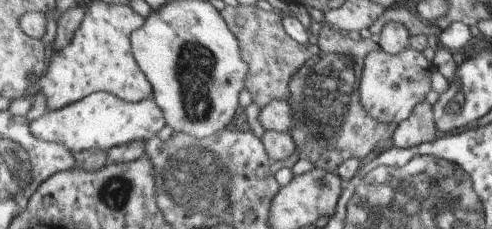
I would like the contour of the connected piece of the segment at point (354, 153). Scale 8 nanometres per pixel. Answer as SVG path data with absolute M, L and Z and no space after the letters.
M326 22L315 30L318 36L317 46L321 52L310 58L291 79L291 98L288 100L288 104L290 104L294 114L294 123L289 134L294 140L296 152L300 158L308 158L315 164L315 167L335 173L350 158L363 159L368 156L380 140L392 137L397 126L394 123L378 123L372 116L368 115L360 103L360 76L364 70L366 56L370 52L381 50L380 45L372 41L371 38L360 38L358 41L354 41L349 36L344 37L330 28Z

